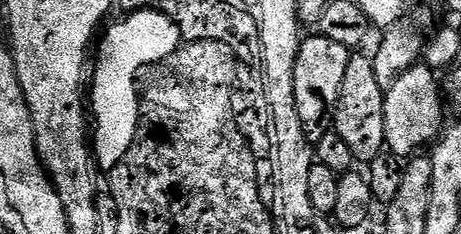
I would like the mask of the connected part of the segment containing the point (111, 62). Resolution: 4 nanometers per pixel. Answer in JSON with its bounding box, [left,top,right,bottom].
[88,19,180,172]

